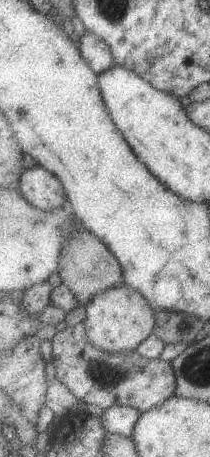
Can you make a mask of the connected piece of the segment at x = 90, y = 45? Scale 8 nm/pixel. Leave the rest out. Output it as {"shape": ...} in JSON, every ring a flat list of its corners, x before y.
{"shape":[[87,30,86,34,79,39,82,54,84,54,90,66,92,66,99,75,116,66,117,62,114,49,104,38,100,38,96,32]]}

